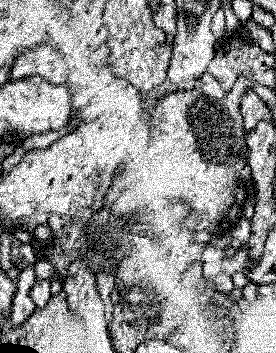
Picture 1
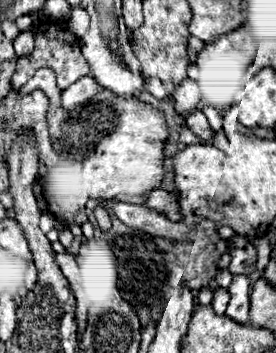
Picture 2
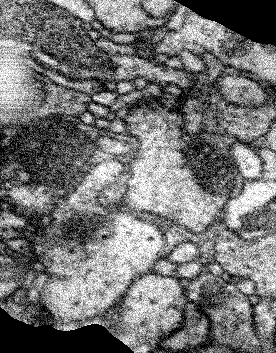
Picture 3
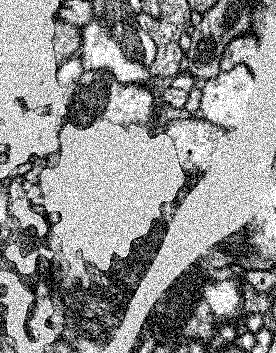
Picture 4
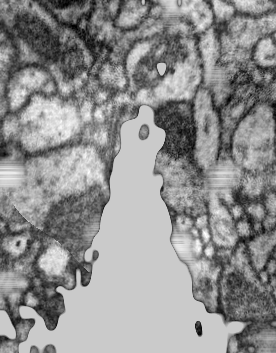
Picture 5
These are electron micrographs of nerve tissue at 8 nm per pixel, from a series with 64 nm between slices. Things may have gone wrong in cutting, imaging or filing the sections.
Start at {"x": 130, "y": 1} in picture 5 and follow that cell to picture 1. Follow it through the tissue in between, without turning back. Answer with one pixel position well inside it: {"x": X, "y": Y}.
{"x": 165, "y": 18}

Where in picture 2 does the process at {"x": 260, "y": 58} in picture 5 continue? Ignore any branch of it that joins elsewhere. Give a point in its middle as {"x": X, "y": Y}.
{"x": 24, "y": 44}

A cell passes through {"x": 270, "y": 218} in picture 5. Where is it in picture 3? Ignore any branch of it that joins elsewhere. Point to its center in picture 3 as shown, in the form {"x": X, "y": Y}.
{"x": 191, "y": 63}

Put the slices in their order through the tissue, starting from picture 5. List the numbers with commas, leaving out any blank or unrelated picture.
5, 4, 3, 2, 1

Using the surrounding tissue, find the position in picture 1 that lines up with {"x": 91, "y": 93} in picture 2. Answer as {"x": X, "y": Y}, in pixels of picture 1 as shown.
{"x": 204, "y": 92}

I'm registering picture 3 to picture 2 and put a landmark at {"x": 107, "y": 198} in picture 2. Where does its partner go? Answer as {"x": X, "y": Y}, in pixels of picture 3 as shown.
{"x": 135, "y": 158}

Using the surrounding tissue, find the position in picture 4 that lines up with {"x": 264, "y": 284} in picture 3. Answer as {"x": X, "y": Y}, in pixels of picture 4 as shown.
{"x": 180, "y": 22}

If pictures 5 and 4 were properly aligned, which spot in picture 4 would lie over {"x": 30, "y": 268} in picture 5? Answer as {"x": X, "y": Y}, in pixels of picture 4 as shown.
{"x": 249, "y": 305}

